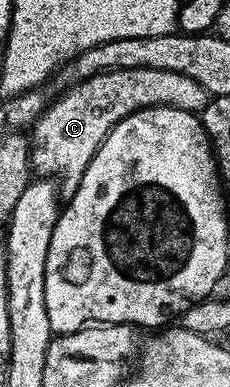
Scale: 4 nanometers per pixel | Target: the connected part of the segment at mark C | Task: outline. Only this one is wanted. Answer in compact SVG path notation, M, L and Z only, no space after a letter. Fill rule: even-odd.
M154 67L119 69L99 73L90 79L65 88L60 98L53 100L30 129L32 150L31 172L44 179L58 182L61 198L70 199L76 194L90 159L106 139L108 132L122 119L143 109L156 109L165 105L199 114L208 104L210 95L190 75L178 71L154 71Z

